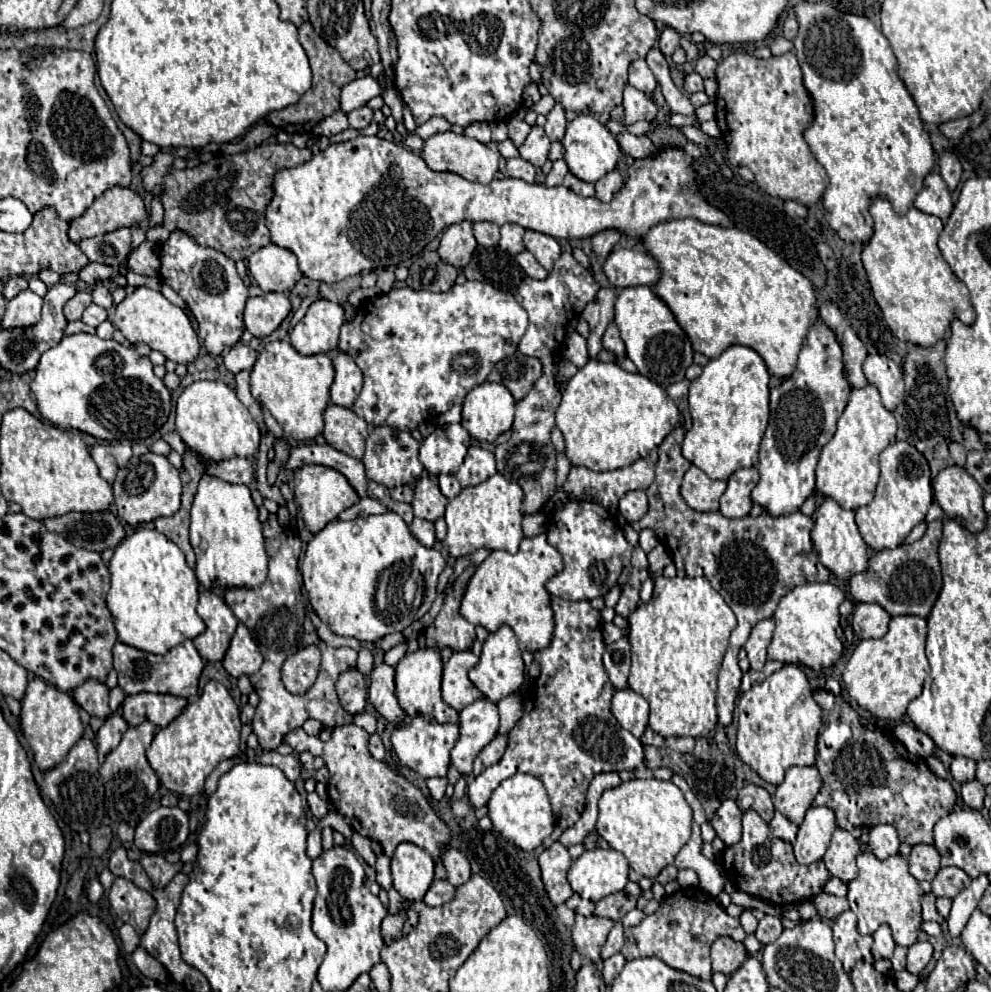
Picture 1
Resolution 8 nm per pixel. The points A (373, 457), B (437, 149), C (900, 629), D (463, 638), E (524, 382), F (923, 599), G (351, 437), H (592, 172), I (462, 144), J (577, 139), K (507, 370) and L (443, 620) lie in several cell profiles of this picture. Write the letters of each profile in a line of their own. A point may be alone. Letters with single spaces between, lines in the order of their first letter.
A
B I
C
D L
E K
F
G
H J

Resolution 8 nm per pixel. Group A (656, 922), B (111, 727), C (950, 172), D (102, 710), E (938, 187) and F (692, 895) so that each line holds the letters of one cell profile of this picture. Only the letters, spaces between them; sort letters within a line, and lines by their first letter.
A F
B
C
D
E

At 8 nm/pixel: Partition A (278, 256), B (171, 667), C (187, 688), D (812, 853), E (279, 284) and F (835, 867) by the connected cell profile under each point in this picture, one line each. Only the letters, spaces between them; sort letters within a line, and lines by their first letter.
A E
B C
D
F

